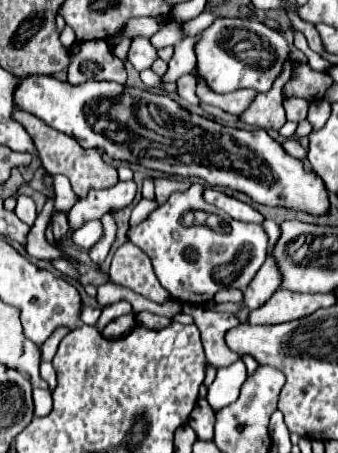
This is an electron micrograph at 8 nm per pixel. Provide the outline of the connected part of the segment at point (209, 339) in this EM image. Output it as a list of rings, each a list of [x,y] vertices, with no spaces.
[[[183,305],[183,311],[189,311],[195,317],[195,325],[203,335],[201,341],[205,347],[207,361],[213,367],[225,367],[239,359],[239,353],[231,351],[225,343],[225,333],[241,325],[241,321],[235,315],[205,311],[203,307],[195,307],[195,305]]]

